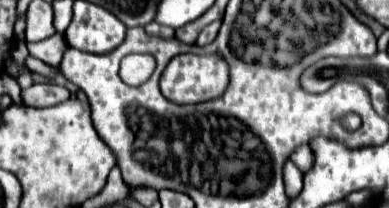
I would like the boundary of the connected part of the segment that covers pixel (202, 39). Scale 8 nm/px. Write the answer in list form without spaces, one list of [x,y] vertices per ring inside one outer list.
[[[212,21],[210,25],[206,25],[200,31],[200,35],[196,39],[196,45],[208,45],[208,43],[212,43],[216,39],[216,35],[218,35],[218,29],[220,29],[220,21]]]

